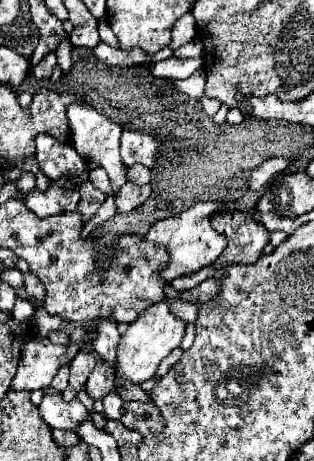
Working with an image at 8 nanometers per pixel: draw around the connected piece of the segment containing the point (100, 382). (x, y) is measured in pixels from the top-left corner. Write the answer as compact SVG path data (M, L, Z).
M98 362L86 382L86 392L92 400L102 400L114 390L114 376L110 374L110 366Z

